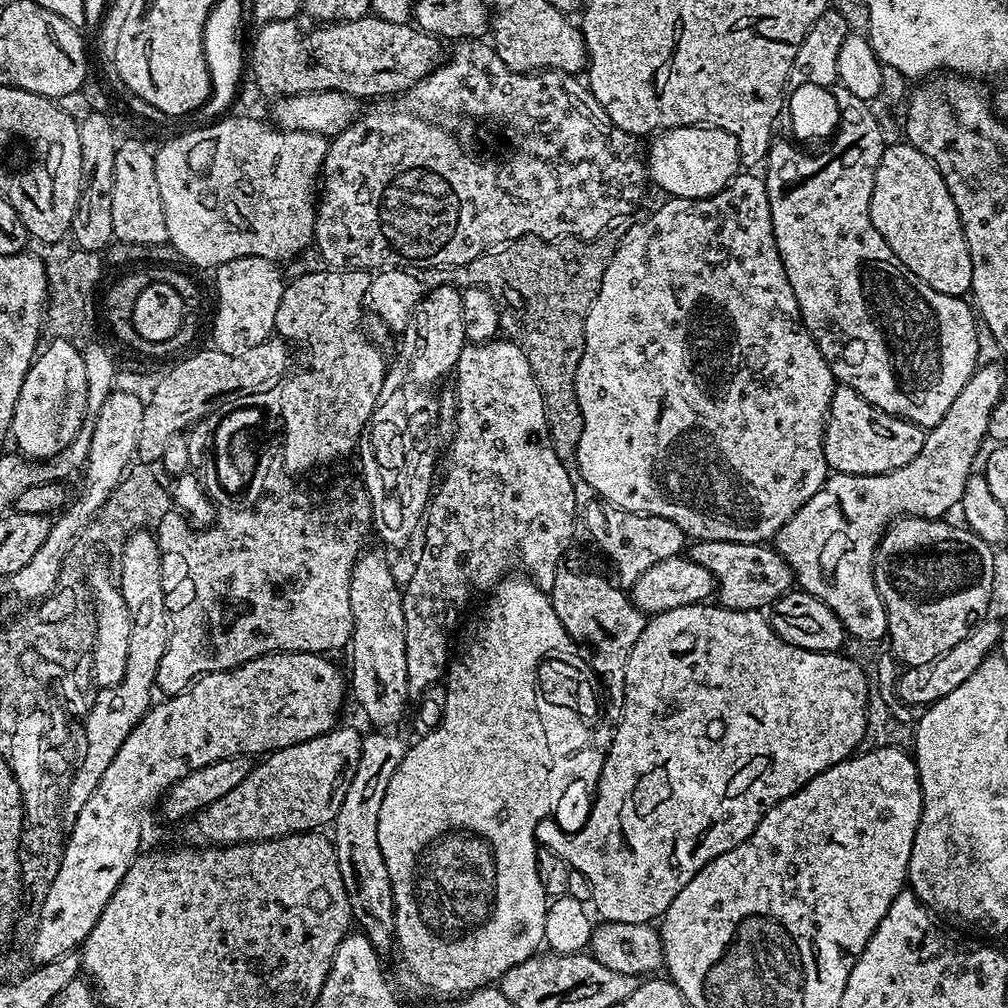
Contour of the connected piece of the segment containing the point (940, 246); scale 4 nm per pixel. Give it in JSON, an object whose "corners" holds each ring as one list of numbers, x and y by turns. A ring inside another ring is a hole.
{"corners":[[907,142,900,144,889,143,885,147,882,158,876,167,874,174,874,190,870,198,870,218,886,238,890,250,902,258,904,265,922,282,934,286,942,294,950,294,961,298,967,297,972,291,972,267,970,266,970,250,966,250,966,238,962,234,962,222,958,218,958,206,954,206,954,198,950,198,950,190,946,190,946,182,942,182,942,174,918,150,914,145]]}

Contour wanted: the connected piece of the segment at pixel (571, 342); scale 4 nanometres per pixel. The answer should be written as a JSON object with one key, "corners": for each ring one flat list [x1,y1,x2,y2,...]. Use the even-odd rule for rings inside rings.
{"corners":[[513,240,501,247,499,250,493,250,484,253,483,256,474,258,468,264,462,264,451,269,451,283,457,288,463,290,473,286,488,288,491,292,494,290,494,276,500,276,496,280,504,280,516,274,522,274,526,280,528,290,536,290,534,302,540,302,538,306,532,304,528,306,528,312,523,315,523,323,517,325,519,334,516,337,521,350,526,354,530,362,530,370,538,382,538,390,542,390,542,402,544,403,544,413,548,419,548,433,554,446,554,454,558,454,558,462,566,469,566,475,570,478,570,486,574,486,574,502,576,503,577,521,584,521,594,510,594,505,600,501,594,486,582,478,582,470,578,466,578,442,582,438,584,423,582,422,582,406,578,406,578,394,576,393,576,371,578,362,582,358,584,349,584,327,586,326,586,314,602,286,602,278,606,274,606,266,610,258,614,258,616,249,612,247,612,240,594,240,590,244,558,244,549,245,540,243,540,240],[530,266,534,270,514,270,514,268,524,268]]}

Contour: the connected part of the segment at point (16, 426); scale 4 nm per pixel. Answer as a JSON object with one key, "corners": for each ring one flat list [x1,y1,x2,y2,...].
{"corners":[[54,341,33,360,26,382,22,382,22,390,14,406,11,439,16,439,15,447,22,456,35,461,49,459,75,439,86,417,86,410,87,388,82,351,68,341]]}

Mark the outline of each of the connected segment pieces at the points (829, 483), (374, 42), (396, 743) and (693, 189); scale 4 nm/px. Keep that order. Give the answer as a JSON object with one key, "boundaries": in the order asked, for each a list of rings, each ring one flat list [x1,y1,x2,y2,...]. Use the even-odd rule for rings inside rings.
{"boundaries":[[[988,364,977,367,976,373,962,386,962,394,954,398,954,406,946,410,942,422,938,422,933,428,927,429,922,450,906,466,898,470,890,470,886,474,842,474,832,472,824,485,793,514,790,519,778,530,774,537,774,547,778,555,790,566,795,583,803,591,809,592,814,598,818,598,842,622,845,633,849,637,880,642,888,635,888,619,886,618,886,606,878,594,878,586,874,582,874,558,876,548,880,544,880,538,884,535,884,529,897,518,906,516,921,516,923,520,938,520,947,517,948,511,959,505,964,497,964,490,969,476,973,475,972,463,981,455,980,443,985,443,988,435,988,423,990,422,990,410,1005,395,1004,376]],[[369,14,357,20,342,20,339,22,328,22,323,26,316,26,313,32,303,32,296,25,295,19,291,20,270,20,259,25,260,33,252,44,252,72,256,75,256,84,268,95,268,98,279,98,282,96,293,96,294,94,306,94,307,92,341,92,353,98,360,96,392,96,395,92,404,92,415,89,425,78,433,72,436,67,445,59,446,48,443,48,441,37,431,36,411,23,399,24,398,22,386,22,382,17]],[[372,730,364,736,358,770,334,821,336,857,348,891,352,919,381,954,396,948,396,907,392,901,390,874,378,846,378,818,382,798,386,798,386,786,390,786,390,778,394,778,406,751,406,744,390,733,388,730]],[[691,124,655,133,646,148,648,179,669,197,697,200,718,194,741,171,740,151,734,134,721,128]]]}

